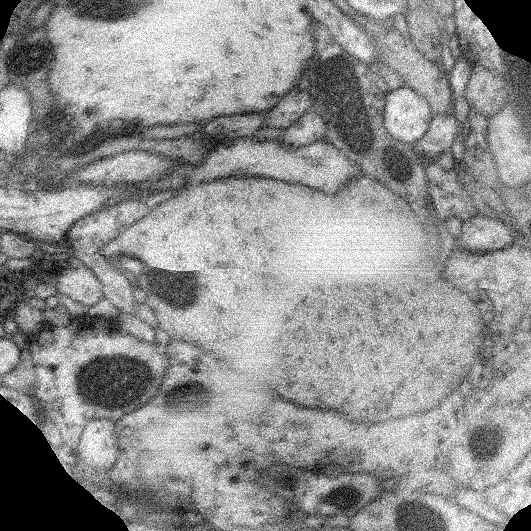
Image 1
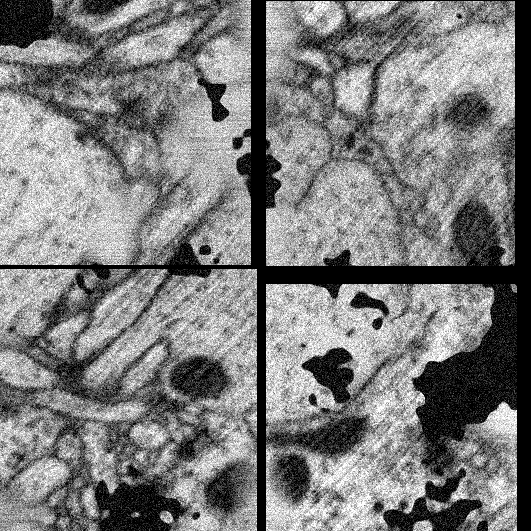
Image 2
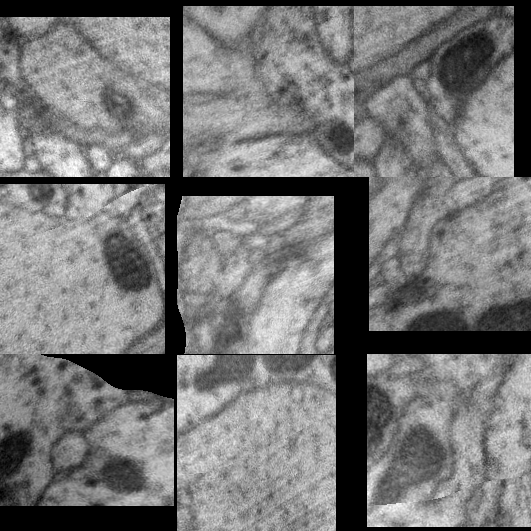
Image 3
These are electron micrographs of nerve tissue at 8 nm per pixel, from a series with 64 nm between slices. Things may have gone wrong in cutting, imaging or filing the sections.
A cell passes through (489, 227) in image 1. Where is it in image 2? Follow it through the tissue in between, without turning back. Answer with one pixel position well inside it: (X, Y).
(353, 86)

